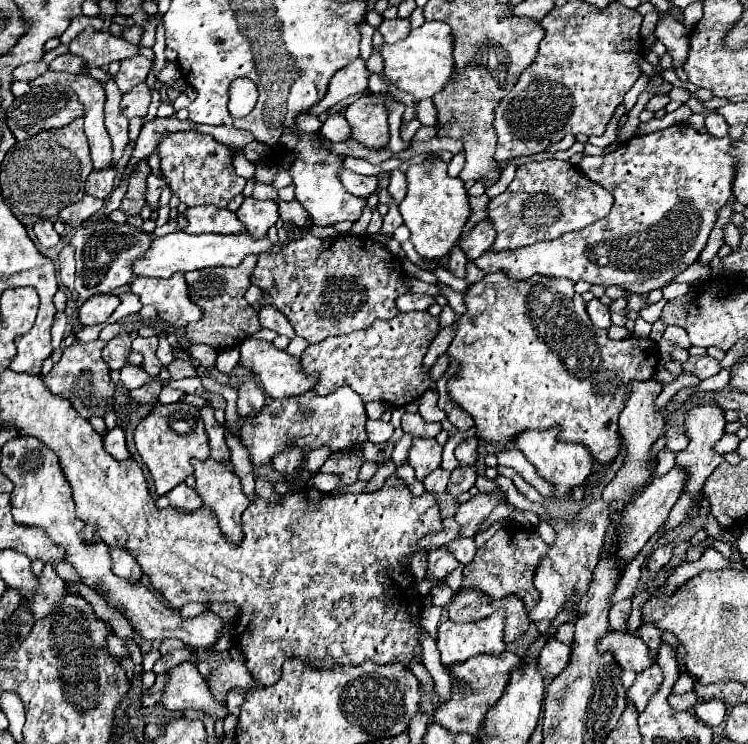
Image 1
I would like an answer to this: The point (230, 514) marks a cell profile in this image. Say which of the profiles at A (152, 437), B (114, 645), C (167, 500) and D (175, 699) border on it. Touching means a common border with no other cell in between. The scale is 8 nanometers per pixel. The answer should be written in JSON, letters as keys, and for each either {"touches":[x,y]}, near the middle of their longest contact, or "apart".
{"A":{"touches":[199,459]},"B":"apart","C":{"touches":[199,496]},"D":"apart"}

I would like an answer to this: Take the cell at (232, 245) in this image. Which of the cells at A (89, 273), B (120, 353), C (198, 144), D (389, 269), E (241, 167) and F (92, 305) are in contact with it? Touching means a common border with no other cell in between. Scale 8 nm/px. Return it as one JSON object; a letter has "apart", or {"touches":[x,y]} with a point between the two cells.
{"A":{"touches":[139,258]},"B":"apart","C":"apart","D":{"touches":[266,251]},"E":"apart","F":"apart"}

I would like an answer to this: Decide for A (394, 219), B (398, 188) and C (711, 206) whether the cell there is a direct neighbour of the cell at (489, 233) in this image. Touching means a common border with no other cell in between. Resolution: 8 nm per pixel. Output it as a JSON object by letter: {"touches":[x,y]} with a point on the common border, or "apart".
{"A":"apart","B":"apart","C":{"touches":[481,254]}}

